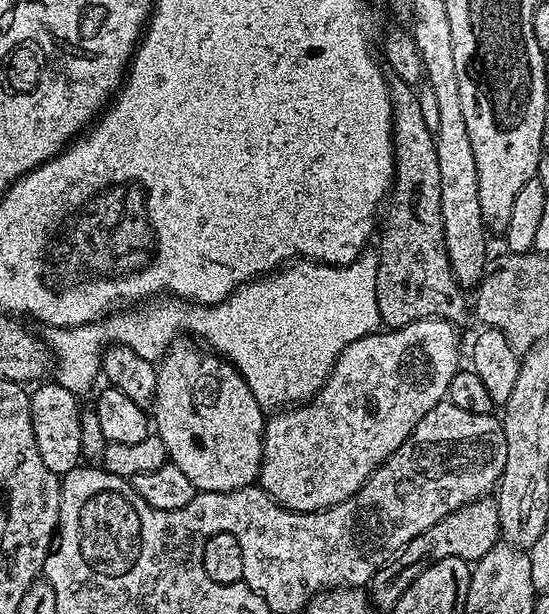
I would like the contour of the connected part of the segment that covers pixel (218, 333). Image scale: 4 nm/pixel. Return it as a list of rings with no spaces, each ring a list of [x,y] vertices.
[[[368,249],[354,259],[351,263],[346,263],[344,267],[332,267],[330,263],[317,263],[310,259],[299,259],[292,261],[277,271],[271,272],[270,275],[260,275],[258,279],[250,279],[247,283],[243,283],[232,295],[221,300],[219,303],[188,303],[185,299],[177,299],[174,297],[152,297],[142,304],[143,307],[139,312],[131,311],[135,309],[123,309],[118,313],[112,313],[99,320],[98,323],[86,323],[80,327],[52,327],[50,328],[49,346],[53,356],[53,379],[54,382],[60,383],[65,389],[69,389],[76,397],[82,396],[82,391],[87,391],[95,383],[95,378],[100,378],[103,369],[103,353],[108,347],[118,345],[133,349],[133,353],[137,353],[137,357],[145,357],[152,361],[162,360],[166,355],[171,344],[176,342],[179,327],[183,331],[189,331],[196,335],[210,350],[216,355],[222,355],[223,358],[230,361],[241,373],[241,377],[245,377],[245,385],[249,385],[249,389],[253,389],[253,397],[257,397],[257,401],[264,409],[286,409],[292,405],[306,403],[307,400],[314,397],[320,389],[325,385],[325,381],[331,376],[333,365],[337,361],[337,357],[341,357],[341,353],[349,345],[353,345],[353,341],[357,341],[366,335],[374,335],[380,330],[381,320],[379,318],[379,310],[377,309],[377,269],[379,268],[379,256],[374,250]]]

